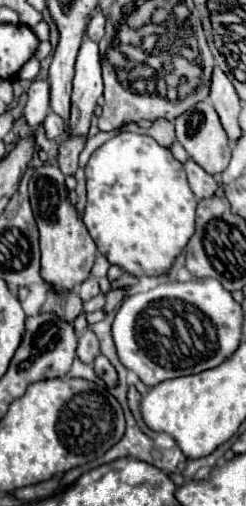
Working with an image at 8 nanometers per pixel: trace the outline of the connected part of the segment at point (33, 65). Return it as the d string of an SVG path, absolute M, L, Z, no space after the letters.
M33 57L33 59L29 59L29 61L21 67L19 77L23 77L23 79L33 79L33 77L37 77L37 73L39 73L39 61Z

